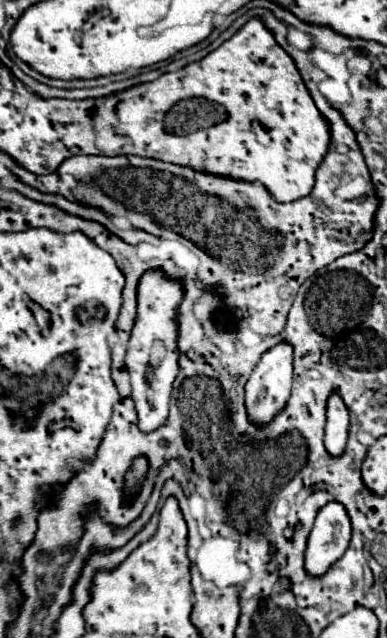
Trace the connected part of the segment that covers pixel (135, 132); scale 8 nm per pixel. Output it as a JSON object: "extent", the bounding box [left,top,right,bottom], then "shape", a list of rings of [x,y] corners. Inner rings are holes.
{"extent":[116,19,330,203],"shape":[[[250,19],[226,43],[222,43],[216,51],[208,53],[204,59],[190,63],[180,71],[164,73],[156,81],[130,87],[130,91],[134,91],[134,97],[122,99],[122,111],[116,107],[116,117],[118,117],[116,131],[132,139],[132,143],[128,145],[128,153],[160,159],[166,163],[176,163],[182,167],[192,167],[194,171],[222,175],[228,179],[238,179],[248,183],[260,181],[278,203],[296,201],[312,191],[314,171],[322,163],[330,145],[330,127],[316,109],[312,97],[308,95],[302,77],[294,67],[294,61],[274,41],[272,32],[262,25],[260,19]],[[192,97],[204,97],[208,101],[216,101],[222,107],[226,107],[228,113],[226,121],[184,137],[168,135],[164,131],[164,115],[170,111],[174,103]]]}

